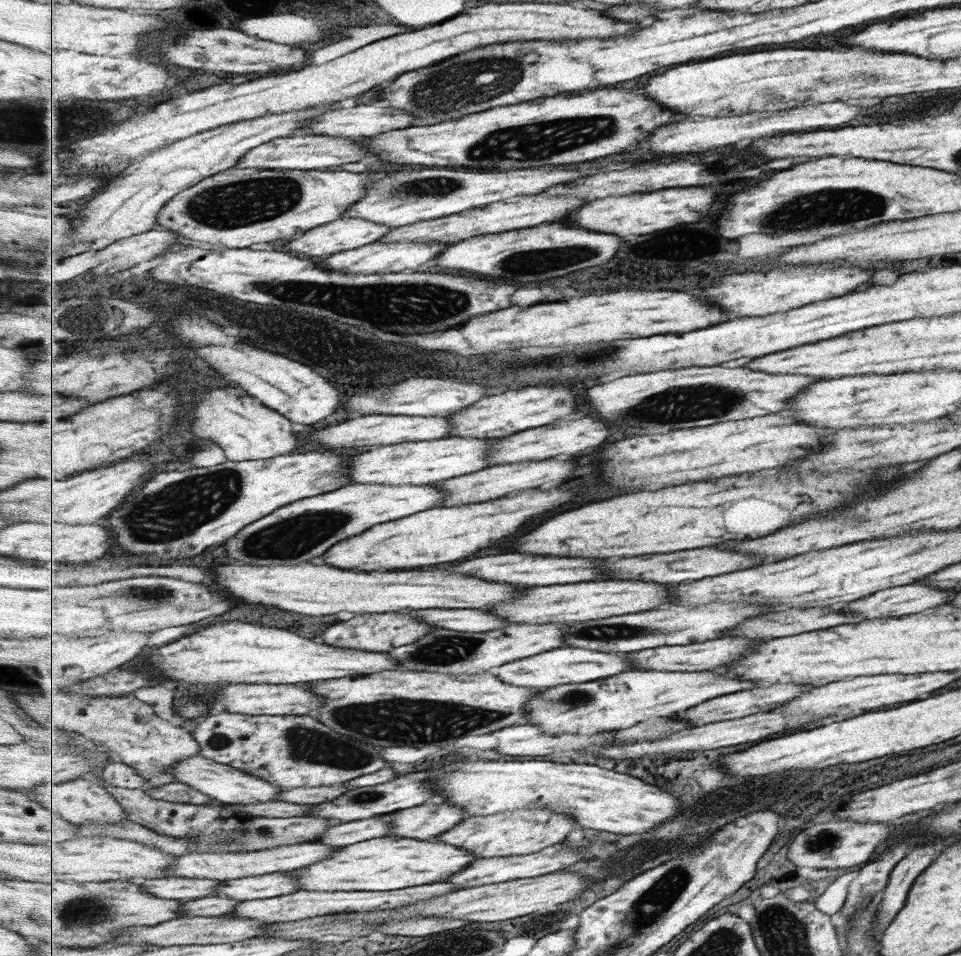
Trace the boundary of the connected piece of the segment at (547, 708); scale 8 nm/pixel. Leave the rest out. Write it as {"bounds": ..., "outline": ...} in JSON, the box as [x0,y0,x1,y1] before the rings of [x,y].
{"bounds":[526,672,757,734],"outline":[[[623,672],[618,676],[611,676],[605,680],[595,680],[580,684],[563,684],[551,689],[541,690],[540,694],[530,700],[526,714],[531,714],[531,724],[543,726],[547,732],[571,732],[571,734],[597,734],[597,732],[607,732],[607,730],[619,730],[619,728],[629,728],[637,722],[643,722],[653,716],[671,716],[675,712],[683,712],[687,708],[699,706],[707,700],[725,696],[725,694],[735,694],[741,690],[755,688],[757,684],[749,684],[749,680],[741,680],[739,676],[727,676],[715,672]]]}

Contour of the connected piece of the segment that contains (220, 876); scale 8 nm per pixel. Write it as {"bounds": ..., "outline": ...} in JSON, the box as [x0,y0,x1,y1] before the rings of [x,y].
{"bounds":[167,841,341,880],"outline":[[[319,841],[299,843],[294,845],[283,845],[262,851],[249,852],[191,852],[175,858],[167,876],[187,878],[211,878],[215,880],[235,880],[248,876],[259,876],[274,872],[291,872],[299,870],[311,864],[317,864],[319,860],[325,860],[333,856],[341,847],[329,846]]]}

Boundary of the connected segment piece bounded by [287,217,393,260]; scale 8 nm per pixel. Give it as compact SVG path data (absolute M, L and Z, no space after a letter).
M341 217L329 224L313 228L301 238L287 243L289 253L301 256L323 256L323 260L337 253L353 250L380 241L393 230L363 218Z

